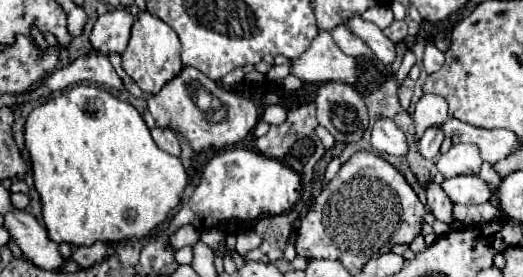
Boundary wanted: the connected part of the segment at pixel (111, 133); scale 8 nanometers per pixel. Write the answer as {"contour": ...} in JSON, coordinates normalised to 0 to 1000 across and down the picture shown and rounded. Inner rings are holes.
{"contour":[[[149,307],[69,386],[50,430],[46,502],[57,552],[65,675],[80,726],[84,812],[103,877],[153,892],[195,870],[203,884],[222,884],[245,863],[283,856],[321,791],[363,653],[344,567],[321,560],[298,531],[272,415],[245,365],[218,350],[187,307]],[[241,755],[264,769],[256,805],[237,798],[233,776]]]}

